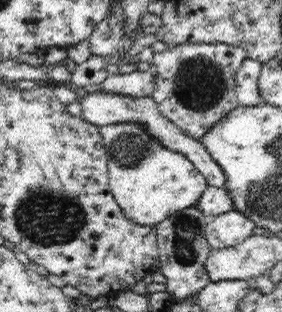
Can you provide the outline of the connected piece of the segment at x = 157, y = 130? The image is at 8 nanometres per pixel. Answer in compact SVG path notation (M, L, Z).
M91 92L81 99L82 117L93 125L106 127L118 124L130 124L141 127L146 135L154 142L158 142L162 148L176 153L181 153L188 158L194 167L206 178L208 185L224 188L224 172L216 163L208 150L198 139L194 139L182 132L170 119L164 117L158 109L157 103L148 97L128 97L122 95L104 94L104 92Z

